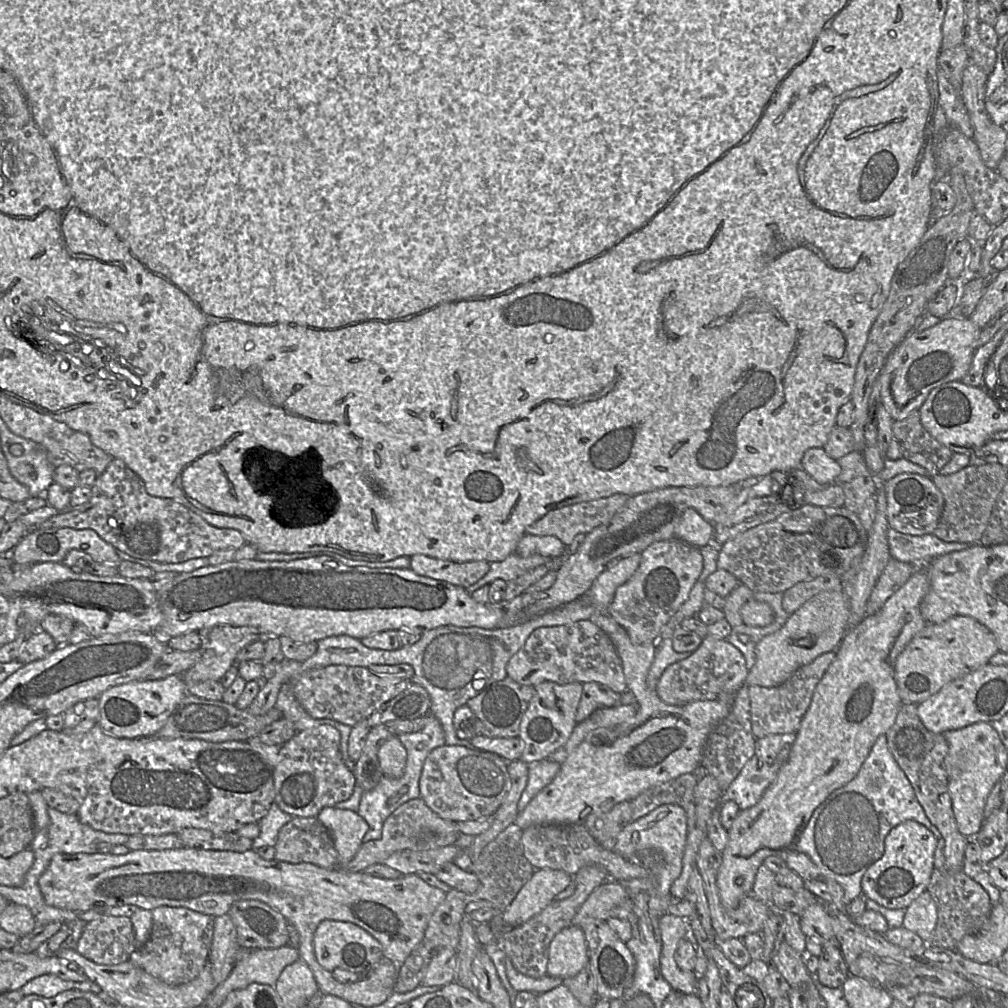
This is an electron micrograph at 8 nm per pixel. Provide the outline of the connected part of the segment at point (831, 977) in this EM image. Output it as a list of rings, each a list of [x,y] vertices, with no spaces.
[[[823,944],[823,950],[818,959],[816,973],[820,983],[829,988],[841,987],[850,974],[840,948]]]

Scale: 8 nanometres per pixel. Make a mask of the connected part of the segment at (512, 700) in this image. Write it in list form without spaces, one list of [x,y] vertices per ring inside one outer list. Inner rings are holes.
[[[506,677],[491,684],[466,703],[482,723],[482,735],[486,737],[513,738],[519,735],[521,719],[535,695],[535,687],[522,685]]]

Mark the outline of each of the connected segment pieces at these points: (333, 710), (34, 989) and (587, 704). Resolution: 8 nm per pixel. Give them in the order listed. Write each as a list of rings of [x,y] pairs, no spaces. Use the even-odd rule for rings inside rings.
[[[284,659],[274,664],[263,665],[263,681],[283,679],[293,684],[294,695],[299,704],[313,718],[332,719],[353,727],[368,719],[385,702],[403,692],[412,682],[407,678],[383,677],[368,667],[330,665],[306,669],[302,662]]]
[[[44,974],[28,981],[19,990],[25,995],[36,994],[45,998],[51,998],[61,992],[68,990],[79,990],[83,992],[92,992],[99,994],[102,990],[94,982],[91,981],[65,981],[53,974]]]
[[[597,682],[583,684],[581,698],[576,710],[575,721],[580,723],[599,708],[619,706],[619,694]]]

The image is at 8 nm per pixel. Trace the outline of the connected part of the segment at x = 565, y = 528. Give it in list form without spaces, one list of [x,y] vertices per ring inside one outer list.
[[[616,493],[557,508],[528,526],[526,534],[554,536],[567,548],[577,534],[588,534],[594,528],[607,523],[628,500],[627,494]]]

